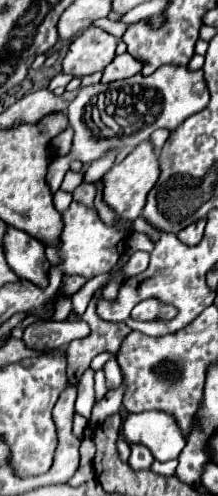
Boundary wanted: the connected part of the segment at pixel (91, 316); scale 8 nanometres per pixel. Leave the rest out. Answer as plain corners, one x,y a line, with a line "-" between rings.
96,297
90,301
82,319
90,325
90,335
84,339
74,339
68,345
68,383
78,385
82,373
88,369
90,361
100,353
116,353
122,339
126,337
126,325
102,321
96,315

